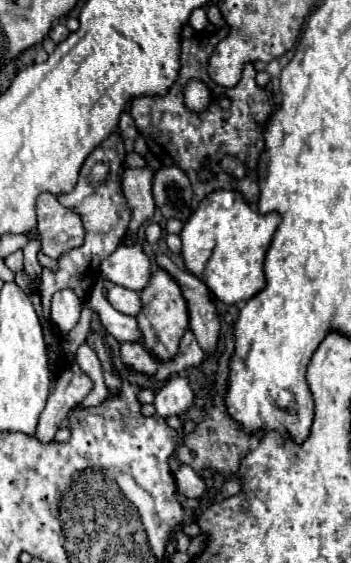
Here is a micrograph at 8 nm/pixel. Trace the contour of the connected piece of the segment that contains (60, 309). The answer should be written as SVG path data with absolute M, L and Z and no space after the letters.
M62 289L62 291L54 293L52 311L50 311L52 325L56 325L56 329L60 333L68 333L70 329L74 329L74 325L80 317L80 309L82 309L82 303L72 289Z

